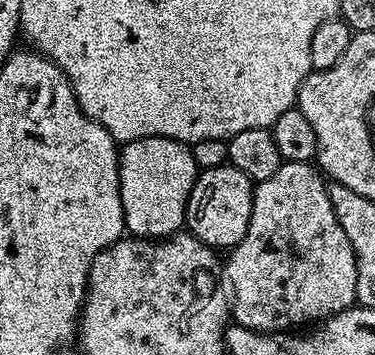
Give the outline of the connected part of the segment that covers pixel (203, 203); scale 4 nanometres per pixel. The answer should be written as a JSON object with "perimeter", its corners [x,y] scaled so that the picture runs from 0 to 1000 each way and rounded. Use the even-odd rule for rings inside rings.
{"perimeter":[[[613,459],[539,479],[504,549],[496,654],[576,707],[613,704],[632,685],[643,685],[643,673],[653,673],[653,651],[664,651],[664,606],[675,594],[677,546],[680,521],[664,493],[653,493],[653,482],[632,482],[632,470]]]}

